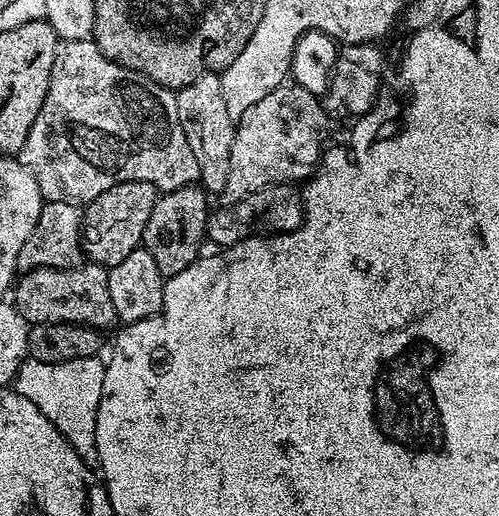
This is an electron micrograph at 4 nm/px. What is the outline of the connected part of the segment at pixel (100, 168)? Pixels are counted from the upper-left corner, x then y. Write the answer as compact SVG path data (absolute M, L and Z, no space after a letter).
M93 38L63 39L56 45L56 61L52 61L50 84L48 93L44 97L44 105L40 105L40 113L36 113L36 119L32 121L32 127L28 129L28 139L24 141L24 149L18 151L16 158L22 166L28 169L28 173L32 173L32 177L36 177L36 185L40 185L40 193L47 203L68 201L85 205L91 203L96 197L100 197L100 193L112 189L112 185L128 181L148 181L152 186L157 187L159 192L165 193L181 187L189 187L200 180L200 165L196 165L192 145L188 145L188 137L184 137L184 129L180 125L177 94L171 88L162 87L156 81L104 57L104 53L100 53Z

